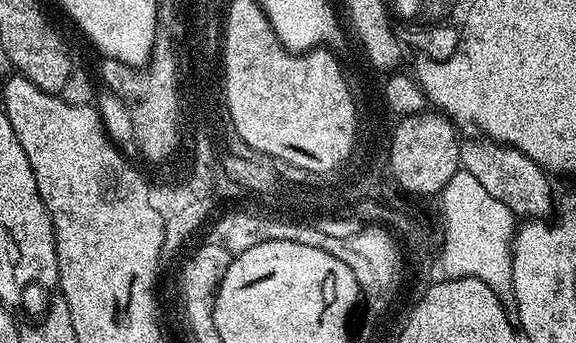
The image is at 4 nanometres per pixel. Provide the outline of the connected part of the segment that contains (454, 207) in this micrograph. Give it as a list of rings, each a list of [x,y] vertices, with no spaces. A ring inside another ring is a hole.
[[[463,170],[457,173],[456,180],[453,180],[451,187],[448,188],[447,208],[449,234],[445,264],[447,264],[448,272],[456,273],[458,278],[478,278],[482,282],[486,282],[486,286],[490,286],[490,290],[499,294],[500,301],[505,306],[511,305],[513,303],[512,241],[514,239],[512,211],[506,206],[502,206],[502,202],[498,202],[498,198],[490,198],[490,193],[478,183],[478,178],[474,178],[474,174]]]

